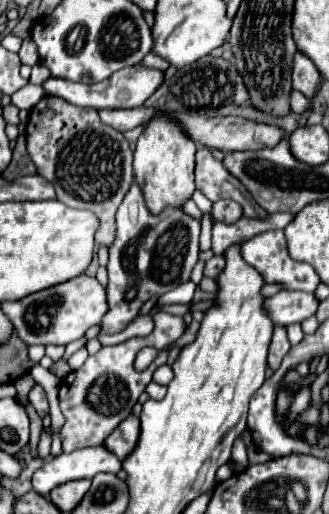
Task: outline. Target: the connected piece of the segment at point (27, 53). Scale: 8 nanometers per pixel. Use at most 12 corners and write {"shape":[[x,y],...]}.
{"shape":[[31,38],[23,40],[19,58],[23,64],[39,62],[35,44]]}

